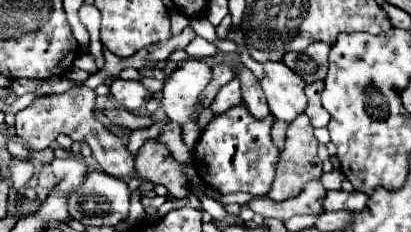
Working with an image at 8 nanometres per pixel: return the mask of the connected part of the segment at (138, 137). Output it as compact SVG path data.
M166 118L166 120L153 124L149 128L133 130L129 137L129 143L127 146L130 153L132 155L136 155L148 137L156 138L157 135L159 135L159 131L161 127L165 123L167 123L167 121L168 121L168 118Z

